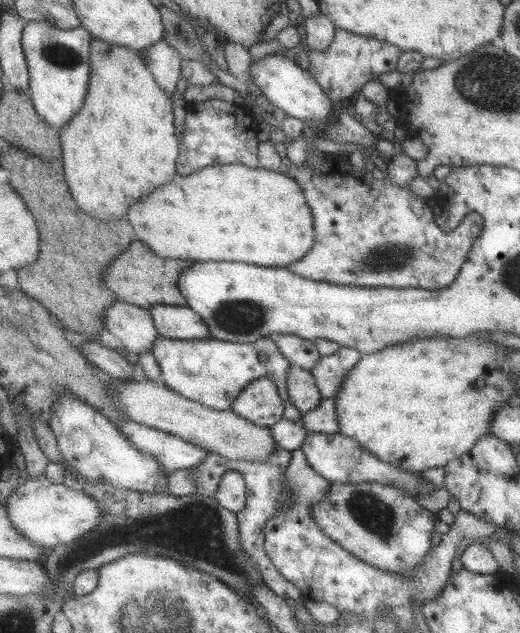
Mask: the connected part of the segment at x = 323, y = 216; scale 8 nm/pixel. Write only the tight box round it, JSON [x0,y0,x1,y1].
[284,153,482,291]

